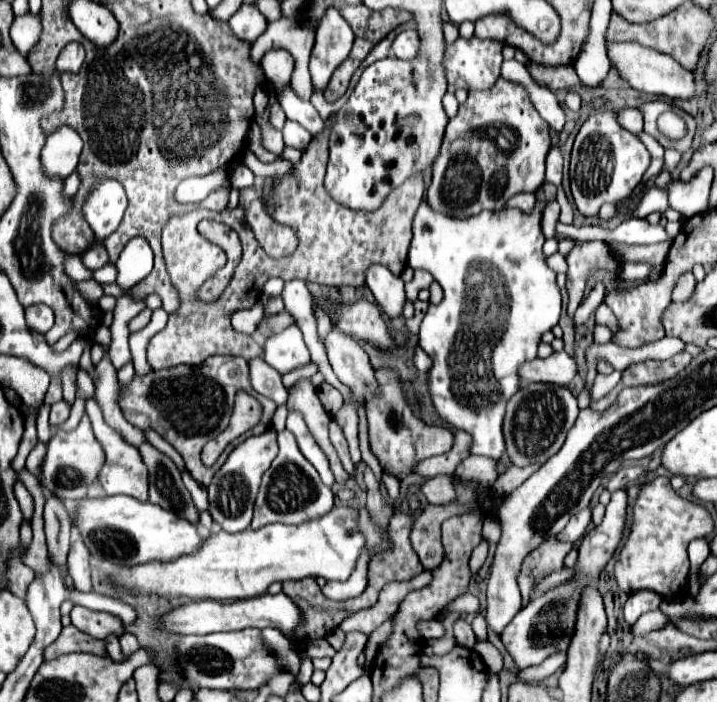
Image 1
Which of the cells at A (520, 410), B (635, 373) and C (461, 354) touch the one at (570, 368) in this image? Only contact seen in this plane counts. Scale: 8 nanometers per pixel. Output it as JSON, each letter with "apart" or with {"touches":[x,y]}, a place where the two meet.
{"A":{"touches":[545,382]},"B":"apart","C":{"touches":[522,365]}}

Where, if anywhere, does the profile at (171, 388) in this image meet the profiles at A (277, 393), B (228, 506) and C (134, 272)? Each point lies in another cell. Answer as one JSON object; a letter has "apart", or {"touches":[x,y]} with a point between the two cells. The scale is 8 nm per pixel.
{"A":{"touches":[249,377]},"B":{"touches":[214,474]},"C":"apart"}

